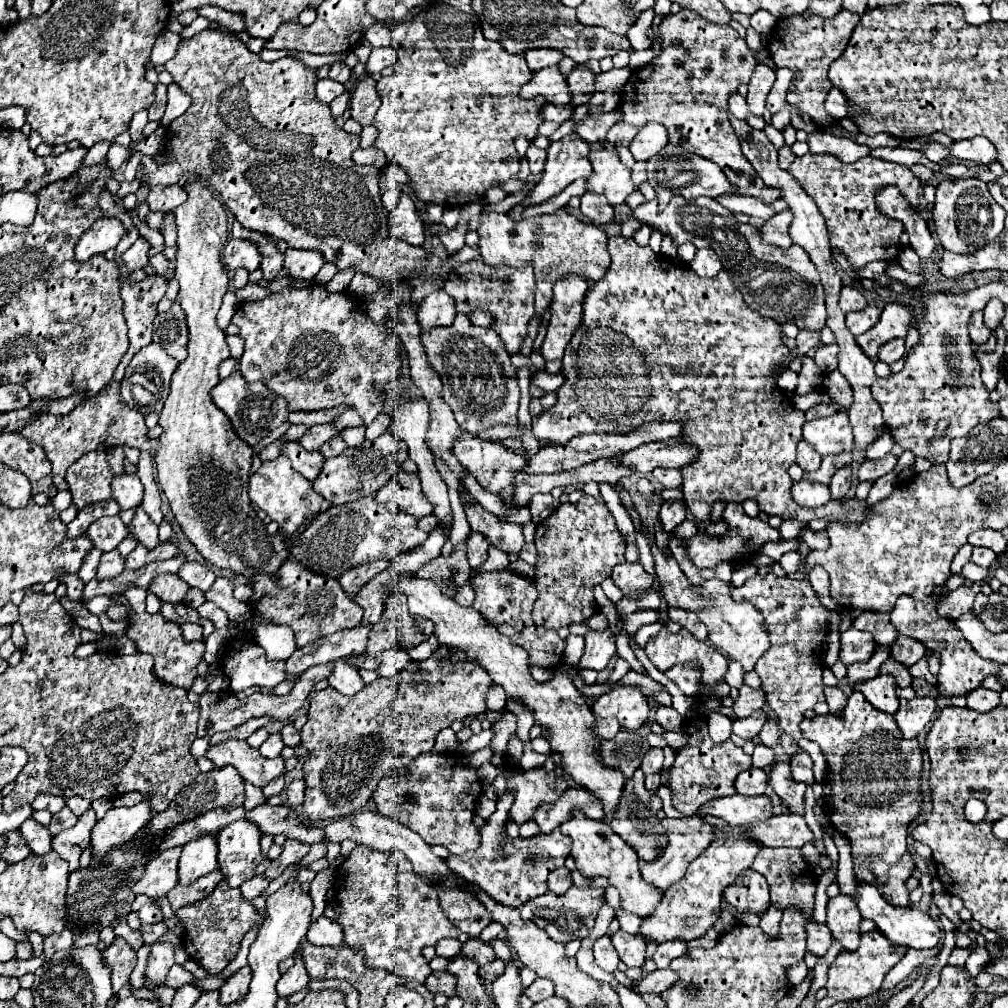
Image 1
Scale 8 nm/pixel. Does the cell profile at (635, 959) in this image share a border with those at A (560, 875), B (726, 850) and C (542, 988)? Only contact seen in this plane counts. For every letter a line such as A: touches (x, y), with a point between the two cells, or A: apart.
A: apart
B: touches (642, 937)
C: apart

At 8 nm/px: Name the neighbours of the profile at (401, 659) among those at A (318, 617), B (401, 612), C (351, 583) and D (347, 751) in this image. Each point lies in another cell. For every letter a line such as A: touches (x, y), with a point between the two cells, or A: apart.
A: apart
B: touches (383, 651)
C: apart
D: touches (398, 672)

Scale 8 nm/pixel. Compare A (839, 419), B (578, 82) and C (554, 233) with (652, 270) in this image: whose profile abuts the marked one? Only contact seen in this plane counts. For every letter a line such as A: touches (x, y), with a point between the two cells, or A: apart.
A: touches (802, 429)
B: apart
C: touches (609, 265)

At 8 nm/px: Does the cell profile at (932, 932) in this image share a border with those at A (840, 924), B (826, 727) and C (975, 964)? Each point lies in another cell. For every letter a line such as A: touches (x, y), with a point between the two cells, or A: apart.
A: touches (857, 907)
B: touches (883, 896)
C: apart

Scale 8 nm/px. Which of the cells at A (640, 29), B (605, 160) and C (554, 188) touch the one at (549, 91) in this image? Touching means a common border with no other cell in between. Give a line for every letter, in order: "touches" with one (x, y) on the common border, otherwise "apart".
A: apart
B: apart
C: apart

